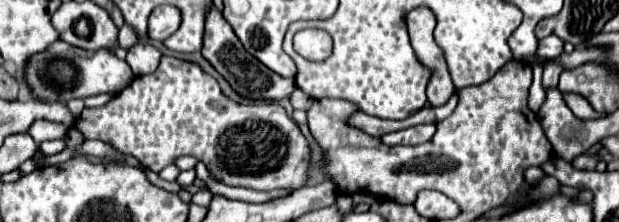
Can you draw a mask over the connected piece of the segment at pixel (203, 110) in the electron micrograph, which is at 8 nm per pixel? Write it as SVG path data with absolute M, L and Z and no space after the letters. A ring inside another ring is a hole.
M164 55L158 69L150 75L136 77L122 93L112 97L106 105L84 109L80 119L74 123L86 139L100 139L110 143L122 153L134 155L148 169L158 173L170 165L176 157L192 155L206 163L210 175L226 185L248 187L256 191L274 191L274 189L300 189L308 181L310 173L310 145L298 125L288 117L284 107L278 103L262 105L244 105L226 97L214 77L204 73L198 63L184 61L180 57Z

